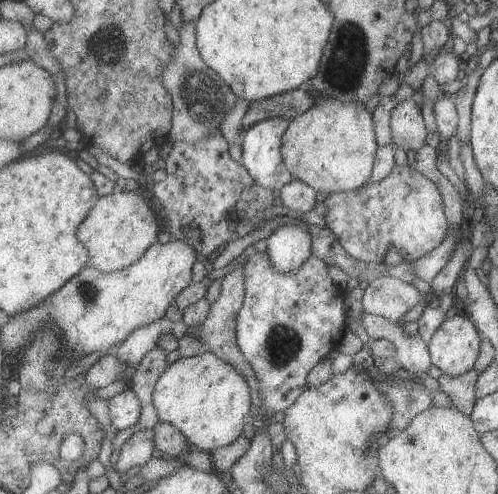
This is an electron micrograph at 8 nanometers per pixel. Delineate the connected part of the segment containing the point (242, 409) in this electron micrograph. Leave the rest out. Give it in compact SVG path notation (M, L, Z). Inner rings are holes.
M208 350L172 363L155 384L153 403L160 422L176 425L191 448L210 453L243 434L242 428L250 420L251 390L236 368Z

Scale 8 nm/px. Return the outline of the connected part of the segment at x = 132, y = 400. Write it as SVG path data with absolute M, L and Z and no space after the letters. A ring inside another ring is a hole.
M130 385L109 399L111 421L118 431L134 427L143 414L142 401Z

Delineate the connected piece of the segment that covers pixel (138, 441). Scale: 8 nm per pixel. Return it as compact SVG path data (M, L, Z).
M154 428L140 429L132 433L121 446L119 459L114 465L115 470L124 477L126 471L133 466L143 467L147 462L150 462L155 449L154 437Z

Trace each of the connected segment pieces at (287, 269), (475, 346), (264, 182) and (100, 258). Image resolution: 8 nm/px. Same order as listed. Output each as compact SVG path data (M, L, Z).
M279 226L267 238L267 252L280 274L295 273L312 256L308 226Z
M465 312L445 319L427 343L432 364L455 377L468 372L477 362L481 339L474 322Z
M282 117L266 119L253 124L243 134L241 142L243 152L242 164L248 169L252 178L259 185L270 190L281 190L283 186L290 184L294 180L292 174L288 172L280 154L282 137L288 128L289 121Z
M118 189L112 194L99 197L79 230L80 240L87 245L91 255L90 265L100 272L111 273L138 262L158 242L158 234L164 229L154 211L139 191Z

